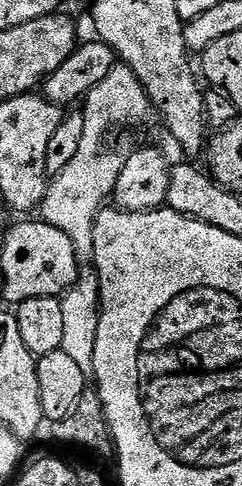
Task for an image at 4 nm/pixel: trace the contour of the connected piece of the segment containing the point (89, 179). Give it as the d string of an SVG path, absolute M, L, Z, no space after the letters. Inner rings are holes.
M117 64L109 72L109 76L89 91L81 102L81 113L85 120L85 133L81 136L81 144L77 147L73 160L61 168L59 174L50 179L47 195L41 207L42 221L53 224L53 228L61 228L69 240L73 240L75 257L80 263L90 263L95 257L93 252L93 228L100 212L105 208L103 202L115 193L117 176L123 167L124 155L107 147L107 137L118 126L131 126L134 122L143 122L147 113L152 113L151 101L147 98L141 80L133 72L133 68Z

